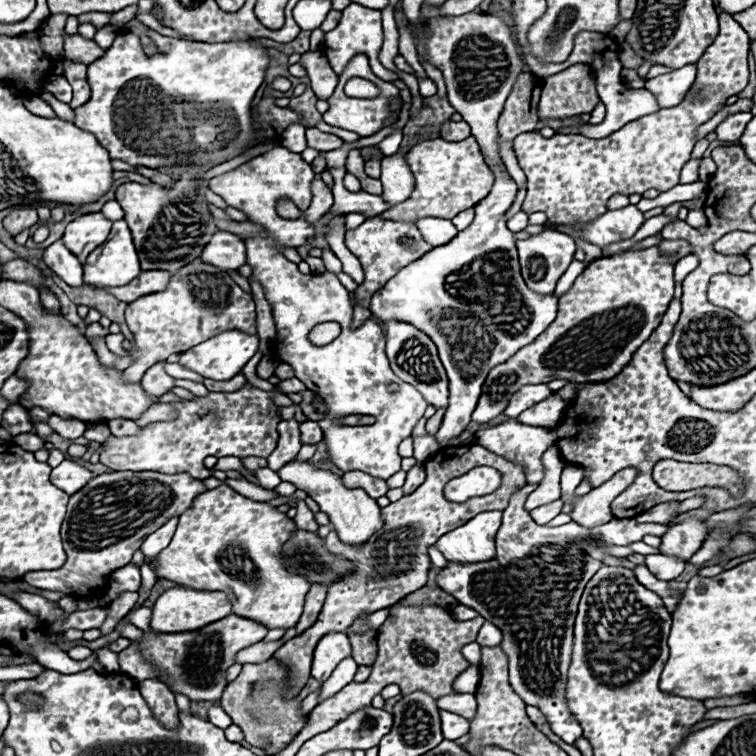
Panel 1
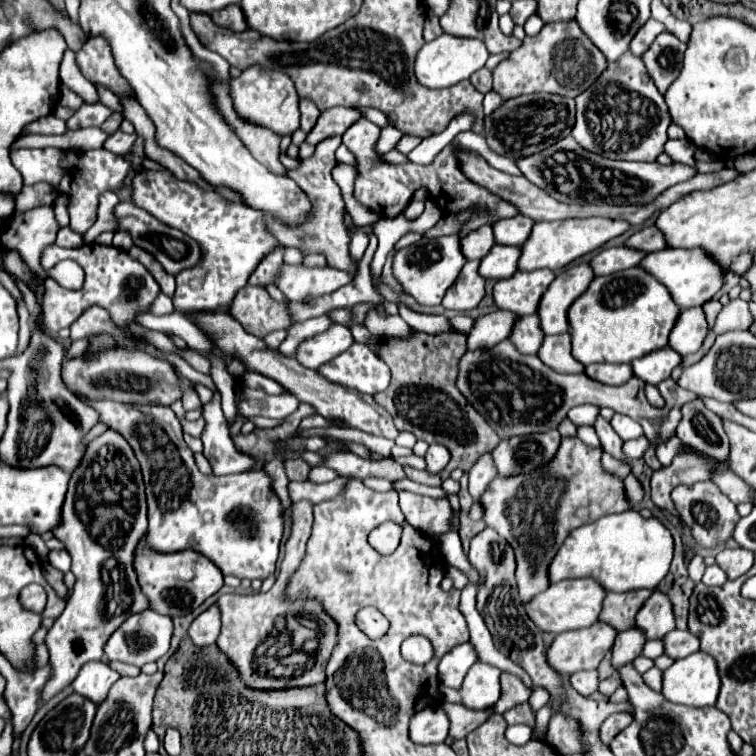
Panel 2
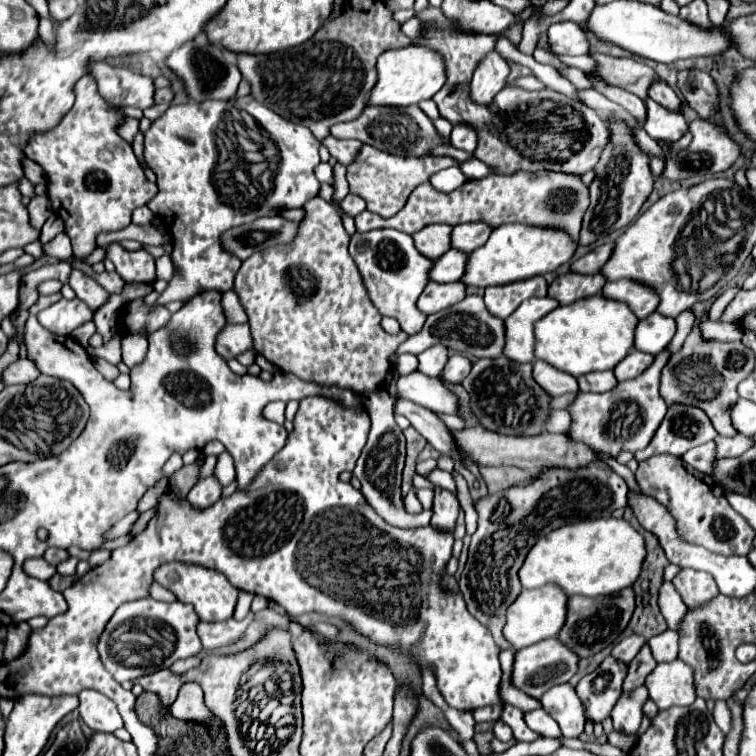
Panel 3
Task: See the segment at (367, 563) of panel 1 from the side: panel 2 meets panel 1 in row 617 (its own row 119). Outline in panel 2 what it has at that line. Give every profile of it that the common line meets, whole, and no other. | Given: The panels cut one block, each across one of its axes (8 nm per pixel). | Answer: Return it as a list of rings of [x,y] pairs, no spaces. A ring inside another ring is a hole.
[[[344,106],[328,108],[320,114],[314,130],[306,136],[306,142],[316,146],[330,136],[342,136],[360,118],[362,118],[362,112],[356,108],[344,108]]]

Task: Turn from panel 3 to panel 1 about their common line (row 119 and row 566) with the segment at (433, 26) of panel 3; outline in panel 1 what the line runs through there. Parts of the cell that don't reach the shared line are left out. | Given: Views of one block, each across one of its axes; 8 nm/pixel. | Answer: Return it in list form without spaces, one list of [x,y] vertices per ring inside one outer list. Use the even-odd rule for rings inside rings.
[[[524,484],[512,494],[496,534],[494,560],[474,564],[450,560],[438,574],[438,586],[452,594],[460,604],[478,610],[502,630],[502,648],[508,652],[510,684],[514,692],[526,700],[526,704],[540,708],[548,716],[552,730],[568,744],[574,744],[574,740],[582,736],[582,728],[568,710],[564,696],[566,674],[572,660],[572,628],[584,586],[600,570],[600,558],[606,556],[602,544],[626,546],[640,542],[646,534],[664,536],[668,526],[654,522],[640,524],[632,518],[614,518],[610,524],[598,528],[582,528],[574,522],[540,526],[524,508],[528,494],[534,490],[536,484]],[[580,546],[594,546],[594,558]]]

